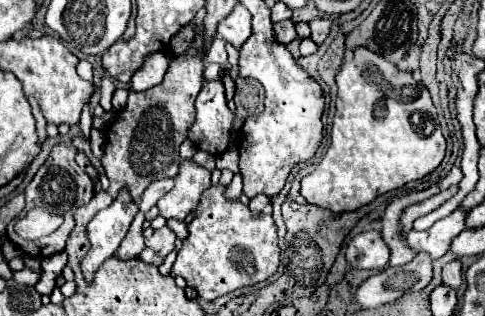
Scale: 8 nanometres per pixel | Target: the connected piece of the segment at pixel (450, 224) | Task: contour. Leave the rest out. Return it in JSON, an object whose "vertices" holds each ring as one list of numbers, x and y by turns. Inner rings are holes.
{"vertices":[[456,209,454,213,450,213,448,217,436,221,430,229,426,231,410,231,406,235,406,243,410,245,410,249,414,249,416,253,428,253,430,259,440,259,448,247,450,241,464,231,464,217,466,211]]}

